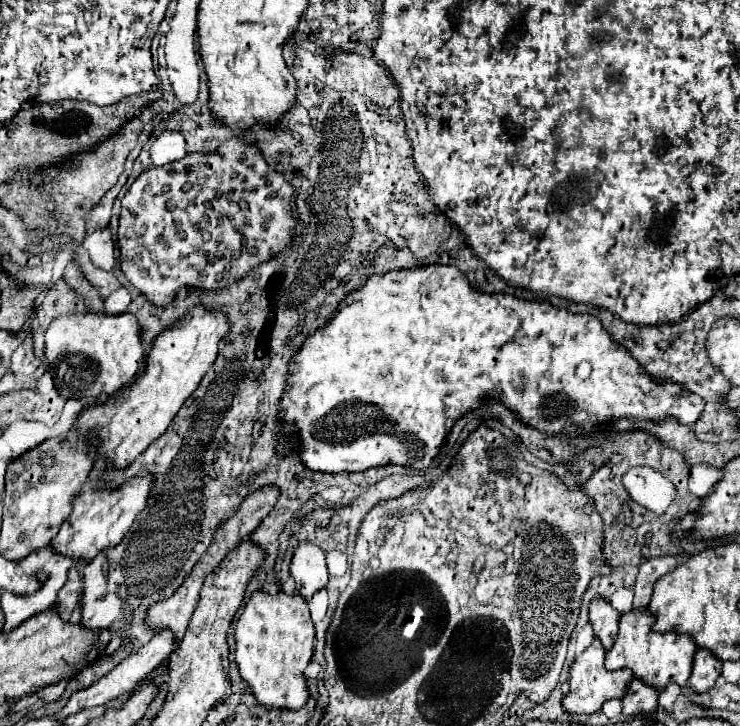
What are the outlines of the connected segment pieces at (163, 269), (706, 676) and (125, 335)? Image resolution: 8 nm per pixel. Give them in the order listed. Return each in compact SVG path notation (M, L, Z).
M227 139L213 155L191 153L165 167L151 167L129 187L121 199L119 251L121 269L127 279L143 291L157 307L165 307L177 295L181 285L217 291L243 279L259 263L279 255L293 243L295 221L291 213L293 187L283 175L269 169L257 145L245 145L239 139Z
M697 649L693 660L692 673L689 677L689 685L697 693L705 693L713 687L713 683L717 681L719 675L721 675L721 661L717 661L711 651Z
M69 313L53 319L45 333L45 357L57 391L65 397L99 399L129 383L145 363L141 331L135 315Z

